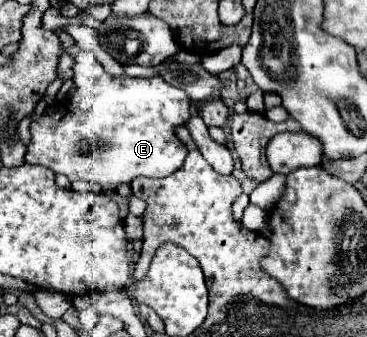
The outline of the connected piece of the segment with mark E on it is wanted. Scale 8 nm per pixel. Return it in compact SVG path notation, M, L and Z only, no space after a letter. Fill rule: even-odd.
M73 44L69 50L75 58L75 94L71 98L55 102L55 112L41 116L31 122L31 142L27 144L25 162L47 166L55 174L65 174L71 182L87 180L97 182L103 190L115 190L121 184L131 184L137 176L147 178L163 178L179 170L187 156L187 146L177 138L175 126L183 126L189 120L191 98L179 90L169 86L159 76L153 78L127 78L127 76L111 76L103 70L101 62L87 50ZM97 140L97 152L93 150L93 142Z

